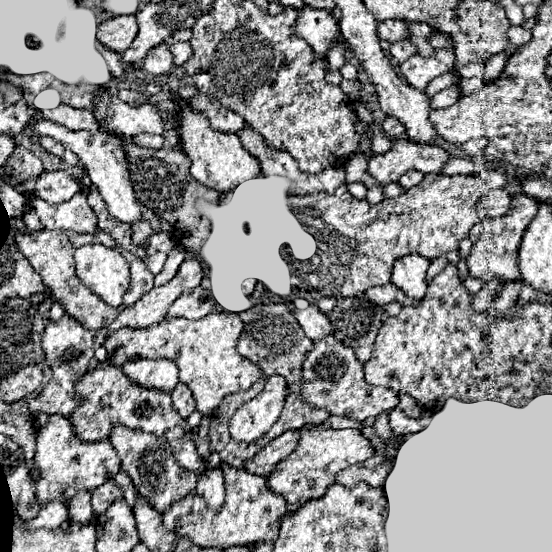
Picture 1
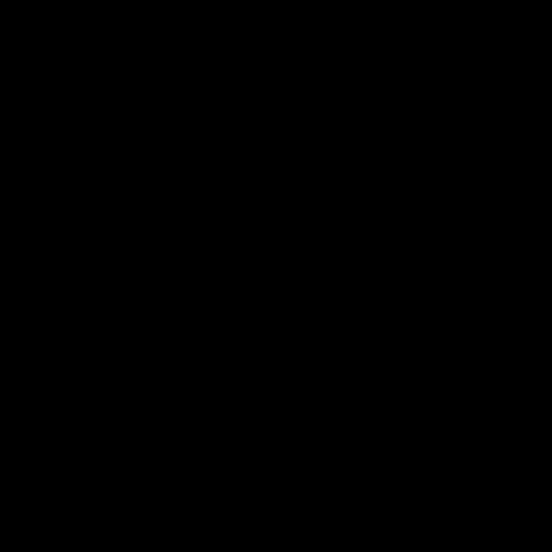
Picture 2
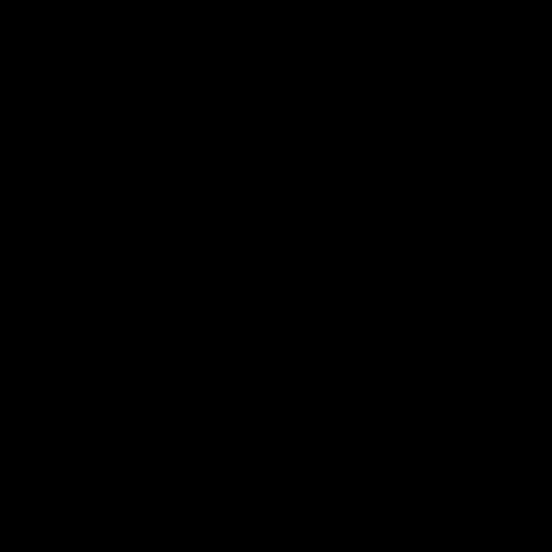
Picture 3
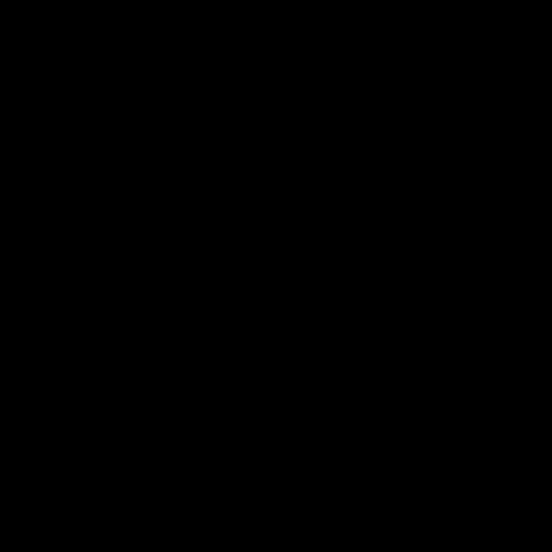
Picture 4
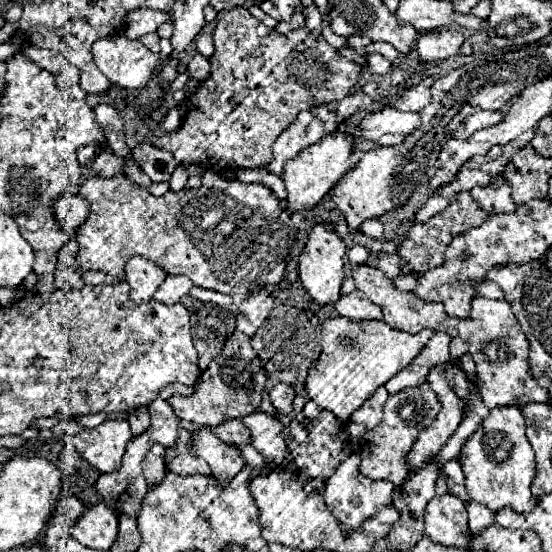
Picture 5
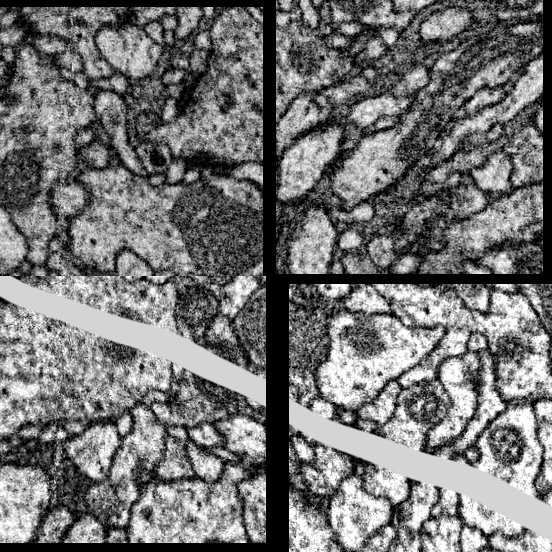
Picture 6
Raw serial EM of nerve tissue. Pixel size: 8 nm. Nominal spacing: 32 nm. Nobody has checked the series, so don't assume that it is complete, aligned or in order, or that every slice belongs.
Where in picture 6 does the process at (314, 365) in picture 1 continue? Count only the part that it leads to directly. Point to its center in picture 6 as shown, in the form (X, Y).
(207, 392)

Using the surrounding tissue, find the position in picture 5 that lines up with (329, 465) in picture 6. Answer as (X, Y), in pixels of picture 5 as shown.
(326, 449)

